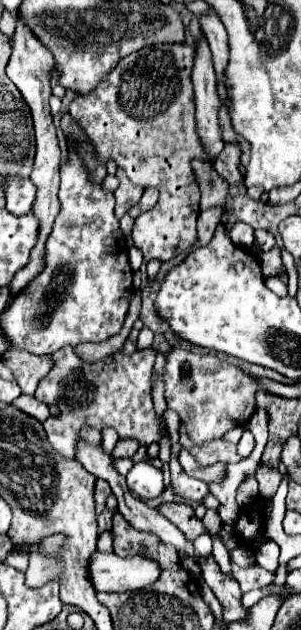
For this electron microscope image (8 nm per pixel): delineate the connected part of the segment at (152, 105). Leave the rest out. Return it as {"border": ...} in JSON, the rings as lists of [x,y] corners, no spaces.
{"border":[[[182,42],[182,44],[156,44],[156,46],[148,46],[148,48],[142,48],[142,50],[134,52],[134,54],[130,54],[130,56],[126,56],[126,58],[122,60],[122,64],[118,64],[118,66],[110,72],[110,76],[108,76],[106,80],[102,80],[92,92],[78,96],[78,98],[70,104],[70,116],[80,124],[80,128],[84,130],[84,134],[88,136],[88,140],[92,142],[92,146],[94,146],[94,156],[96,156],[96,160],[98,160],[100,164],[108,164],[110,160],[114,160],[116,166],[122,168],[122,170],[126,172],[126,176],[128,176],[134,184],[140,184],[142,188],[158,188],[158,192],[160,192],[158,204],[156,204],[152,210],[140,214],[140,216],[136,218],[134,230],[132,230],[132,240],[134,240],[134,244],[142,250],[144,260],[158,258],[158,260],[164,262],[164,260],[170,260],[170,258],[182,254],[184,250],[188,250],[188,248],[194,244],[194,240],[196,240],[196,218],[198,218],[198,214],[200,214],[200,210],[198,210],[198,204],[200,204],[200,188],[198,188],[198,182],[196,182],[196,176],[194,176],[194,170],[192,170],[192,158],[204,158],[206,162],[212,162],[212,164],[216,162],[216,158],[212,158],[212,156],[202,148],[200,136],[198,136],[198,132],[196,132],[198,128],[196,128],[194,90],[192,90],[192,80],[190,80],[192,64],[194,64],[194,46],[188,46],[188,44],[184,44],[184,42]]]}

